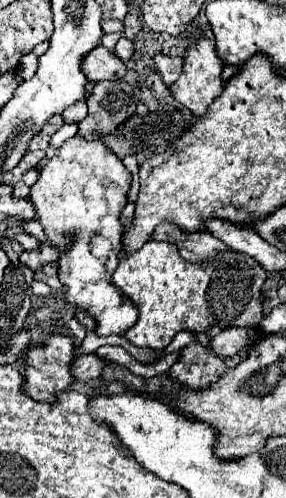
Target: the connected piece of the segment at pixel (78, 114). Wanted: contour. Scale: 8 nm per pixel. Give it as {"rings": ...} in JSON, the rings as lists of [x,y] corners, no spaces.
{"rings":[[[80,100],[73,106],[66,108],[62,116],[64,118],[64,123],[79,123],[88,113],[86,100]]]}

